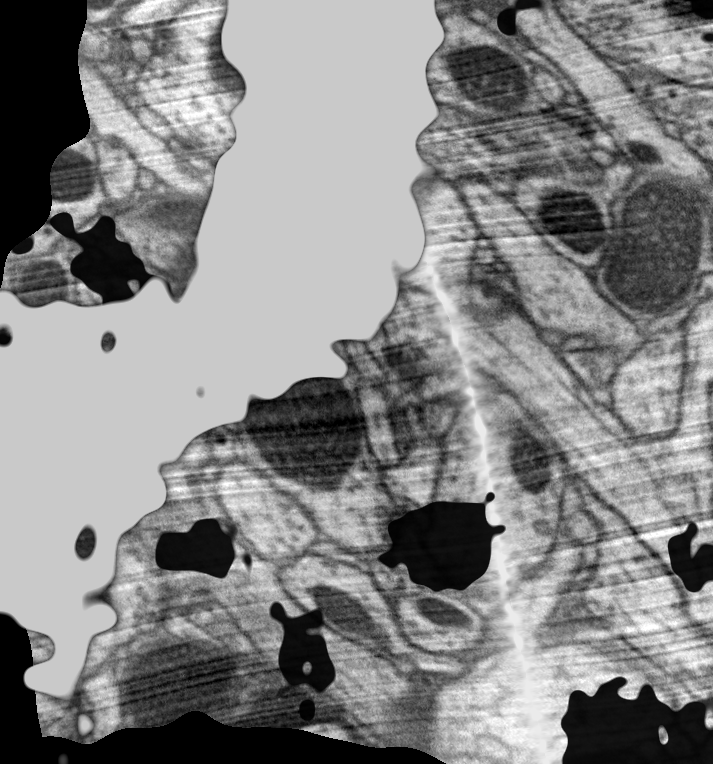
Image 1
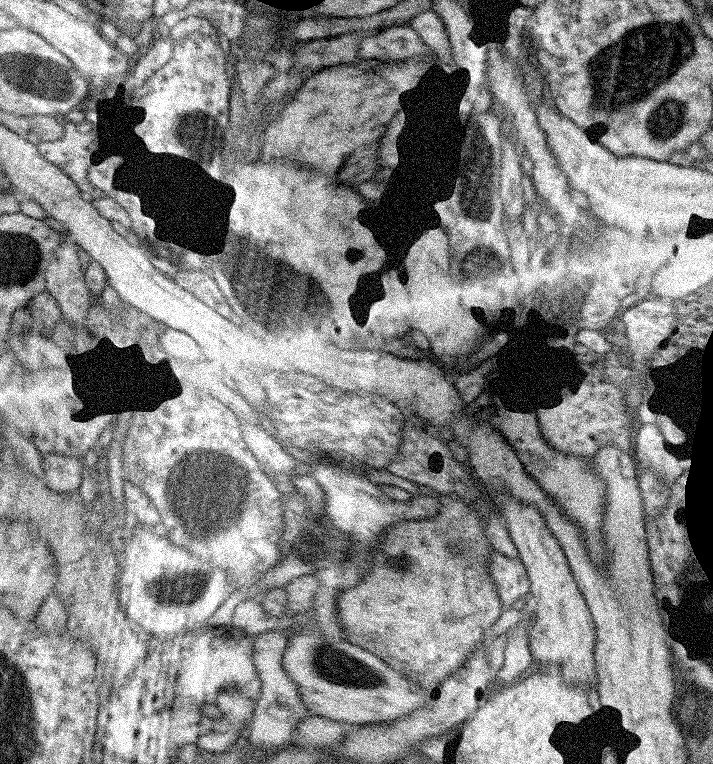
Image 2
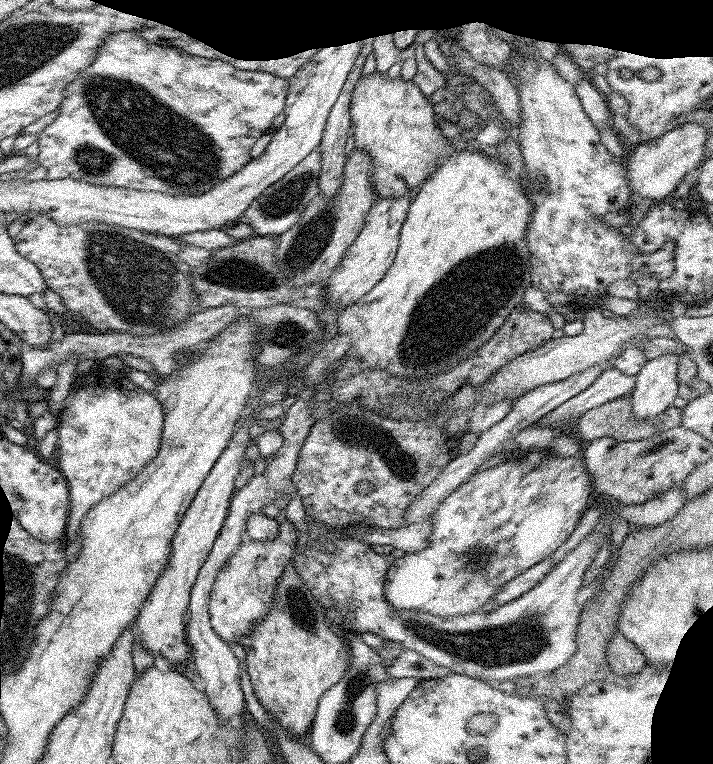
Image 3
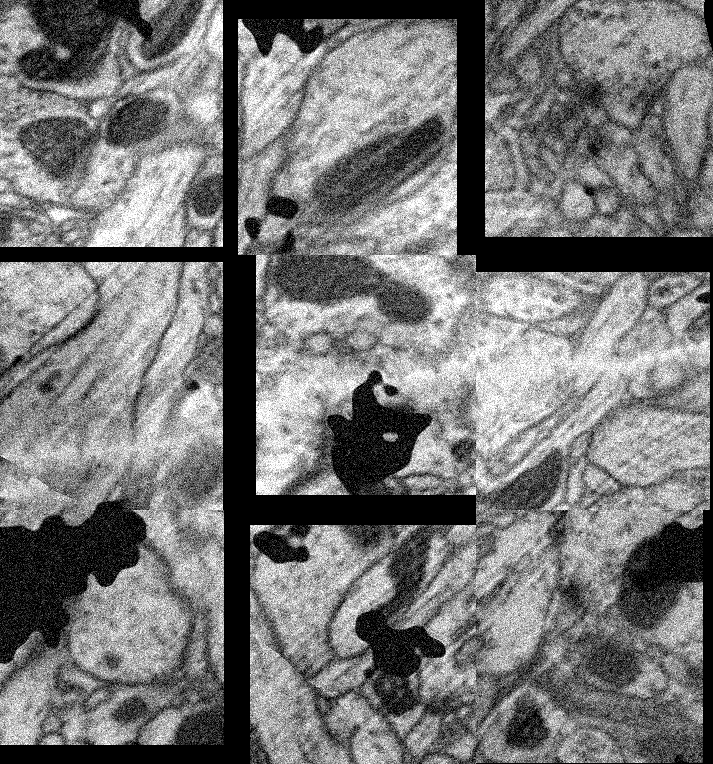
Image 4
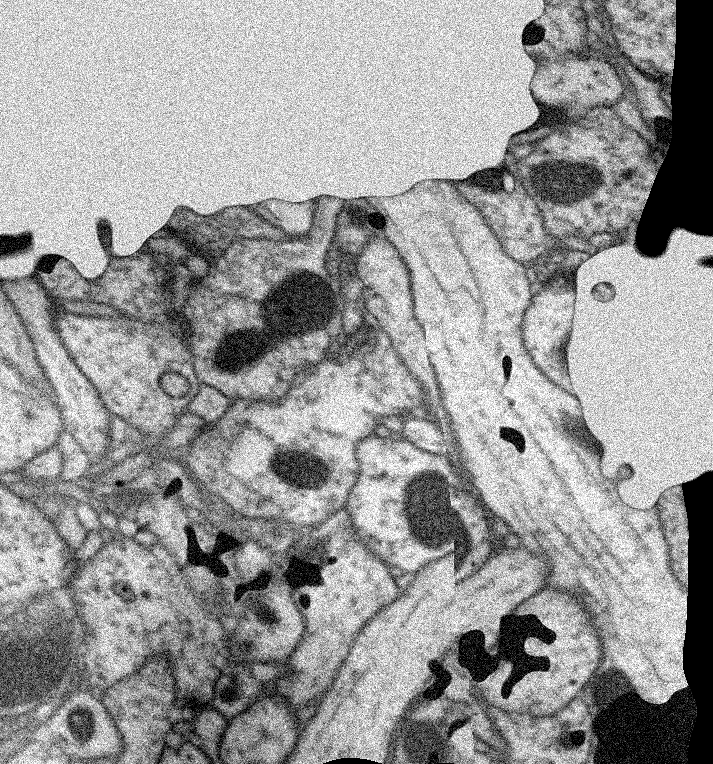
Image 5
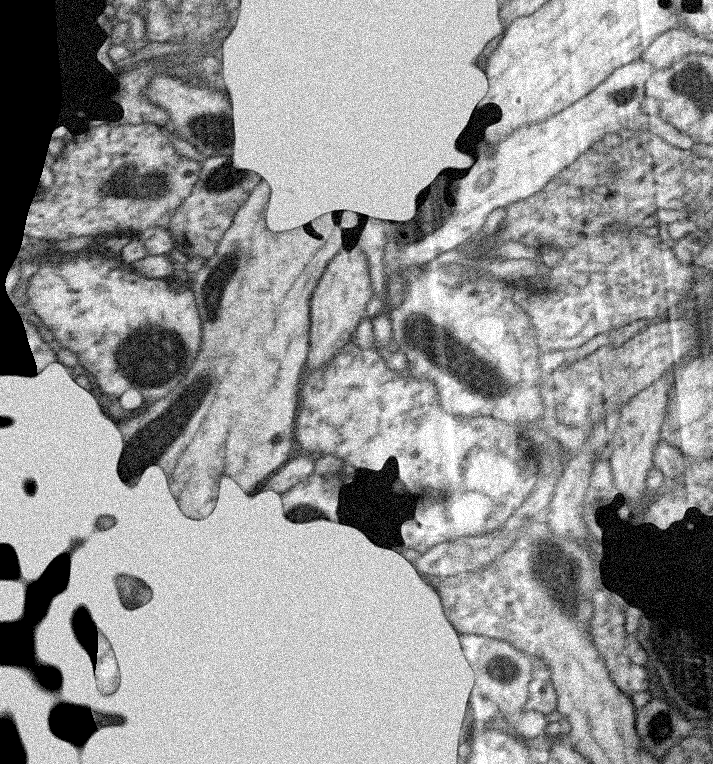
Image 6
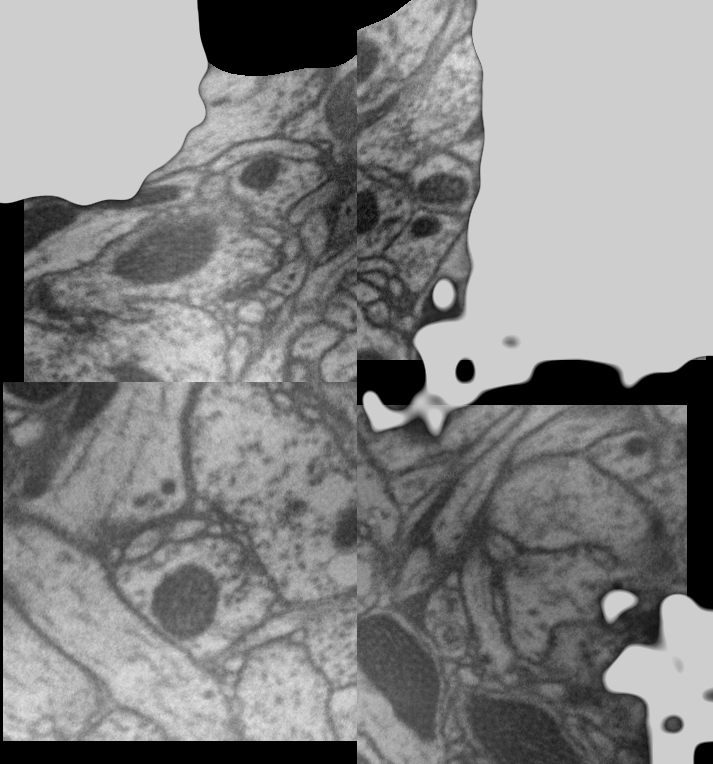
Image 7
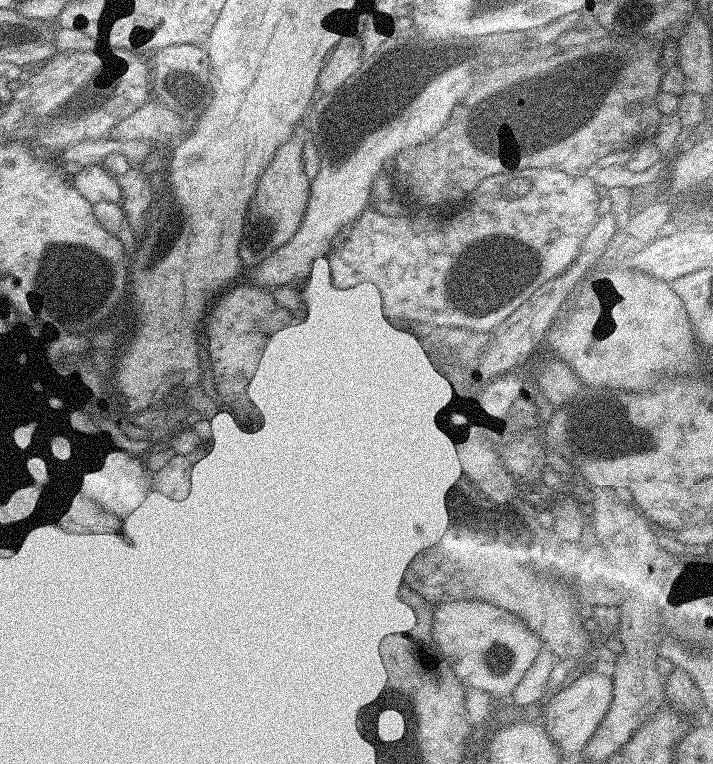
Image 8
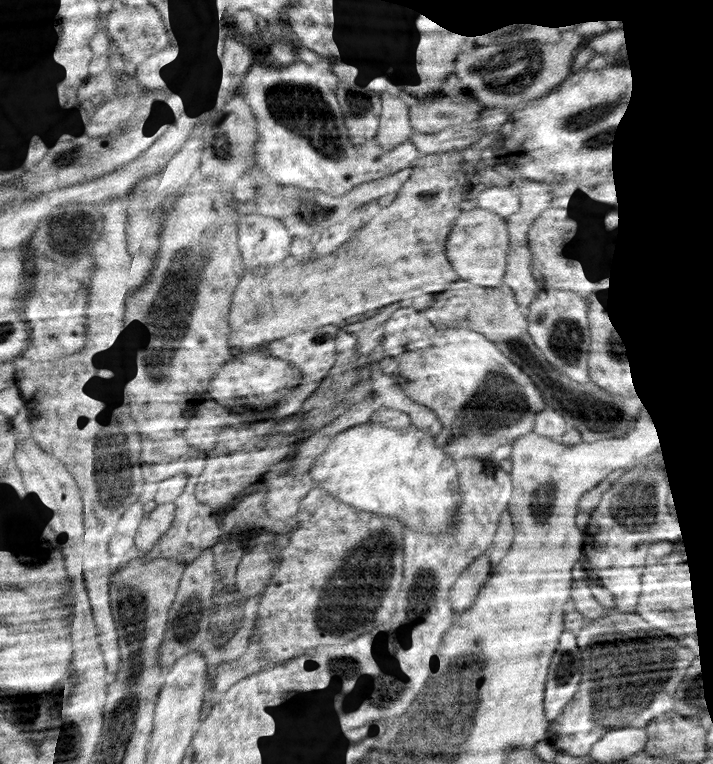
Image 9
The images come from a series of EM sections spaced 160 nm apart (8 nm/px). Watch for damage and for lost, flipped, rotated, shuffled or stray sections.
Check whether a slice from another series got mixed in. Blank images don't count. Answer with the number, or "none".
9

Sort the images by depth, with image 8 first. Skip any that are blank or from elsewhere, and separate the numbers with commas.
8, 7, 6, 5, 4, 3, 2, 1

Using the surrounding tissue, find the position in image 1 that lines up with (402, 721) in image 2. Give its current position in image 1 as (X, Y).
(454, 648)

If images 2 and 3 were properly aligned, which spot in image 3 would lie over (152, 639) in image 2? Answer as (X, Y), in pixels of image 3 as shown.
(507, 697)

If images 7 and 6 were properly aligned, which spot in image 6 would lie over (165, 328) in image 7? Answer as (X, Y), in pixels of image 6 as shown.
(606, 251)

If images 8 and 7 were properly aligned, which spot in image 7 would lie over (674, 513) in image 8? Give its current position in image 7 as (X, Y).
(547, 648)

